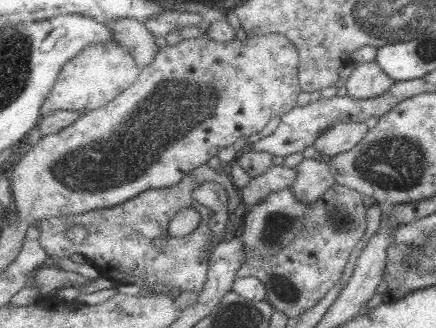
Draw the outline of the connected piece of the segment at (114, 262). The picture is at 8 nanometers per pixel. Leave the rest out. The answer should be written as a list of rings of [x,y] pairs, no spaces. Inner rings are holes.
[[[221,163],[219,168],[214,169],[210,165],[197,167],[171,188],[145,191],[126,203],[106,210],[93,209],[91,212],[87,211],[80,215],[43,219],[38,224],[41,231],[41,244],[52,258],[70,257],[74,253],[81,254],[99,269],[101,277],[108,277],[118,283],[138,284],[146,288],[156,282],[166,285],[171,290],[180,289],[180,291],[200,294],[207,285],[211,255],[216,243],[213,241],[214,233],[208,222],[208,218],[214,215],[214,211],[207,209],[194,199],[194,189],[215,181],[227,190],[229,211],[238,209],[243,199],[231,178],[230,165]],[[189,207],[197,209],[204,215],[202,223],[190,235],[173,237],[169,234],[169,223],[179,211]],[[76,225],[87,230],[87,236],[80,243],[71,241],[66,235]],[[156,237],[165,237],[164,249],[154,247],[152,241]]]

